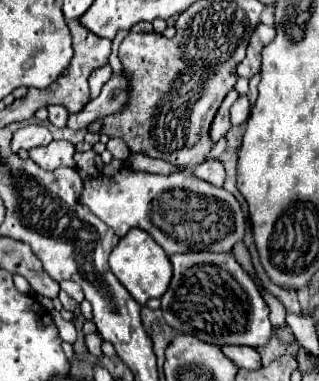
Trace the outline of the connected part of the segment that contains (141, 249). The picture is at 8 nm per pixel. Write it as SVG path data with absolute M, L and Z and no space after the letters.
M132 228L126 234L126 238L120 238L120 242L114 246L110 254L110 270L124 284L130 296L142 306L150 298L160 298L168 290L170 278L172 278L172 264L166 252L150 238L150 234L144 234L144 230L140 228Z

